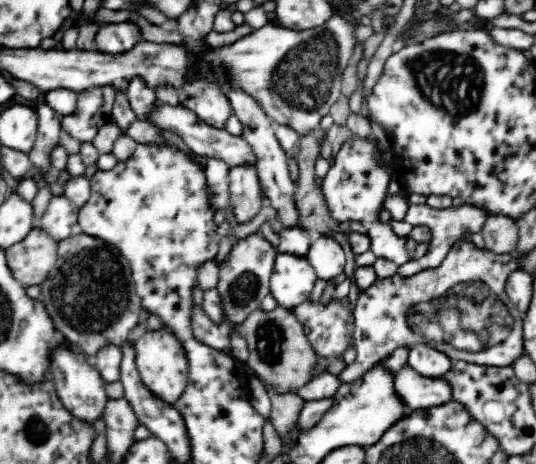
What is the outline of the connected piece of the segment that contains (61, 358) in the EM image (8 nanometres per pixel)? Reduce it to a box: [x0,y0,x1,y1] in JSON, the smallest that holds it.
[50,346,109,426]

